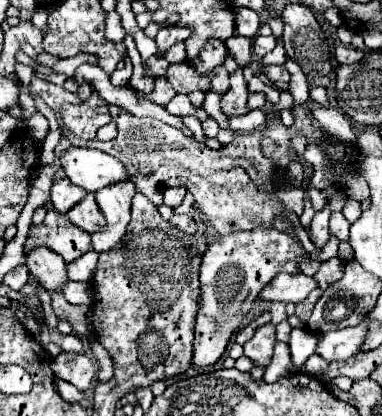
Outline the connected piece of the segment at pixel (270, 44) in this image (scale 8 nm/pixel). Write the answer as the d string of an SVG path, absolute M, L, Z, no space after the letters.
M258 35L256 39L254 39L254 53L258 55L258 57L264 57L266 53L270 53L274 47L276 47L276 39L274 39L274 35L268 35L268 37L262 37L262 35Z

